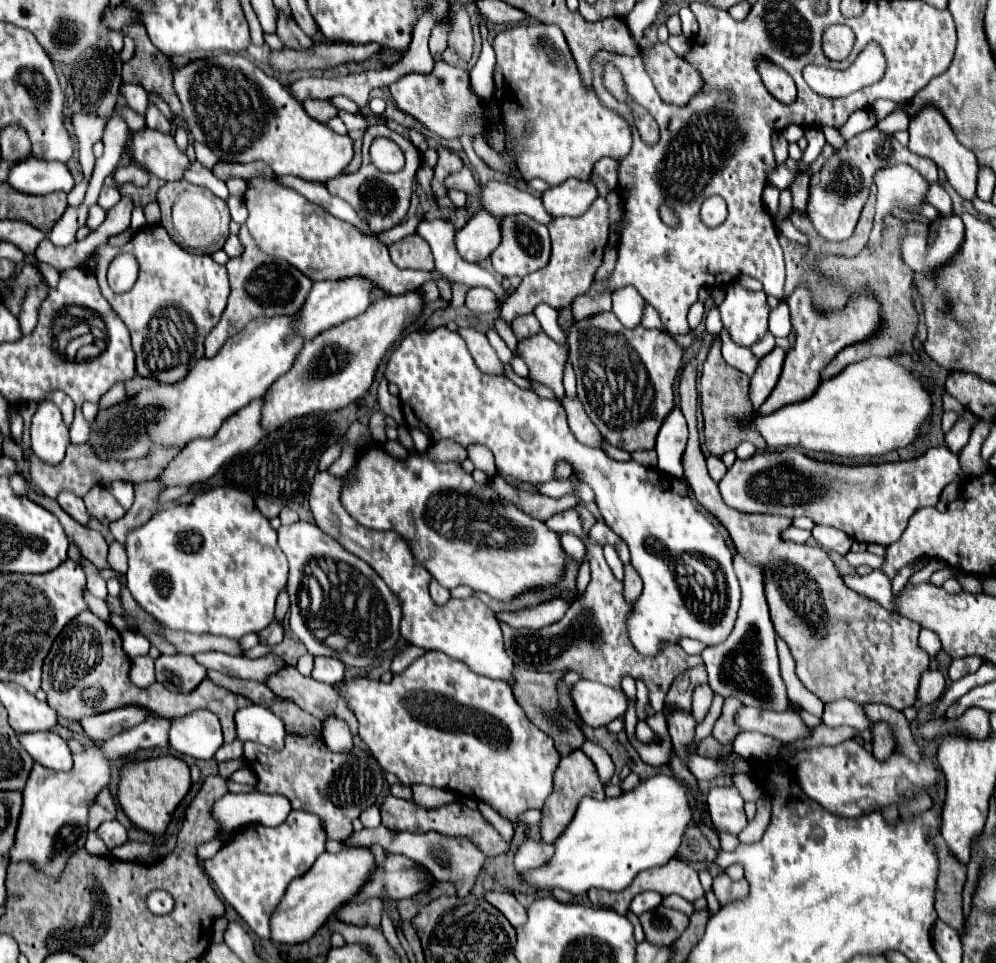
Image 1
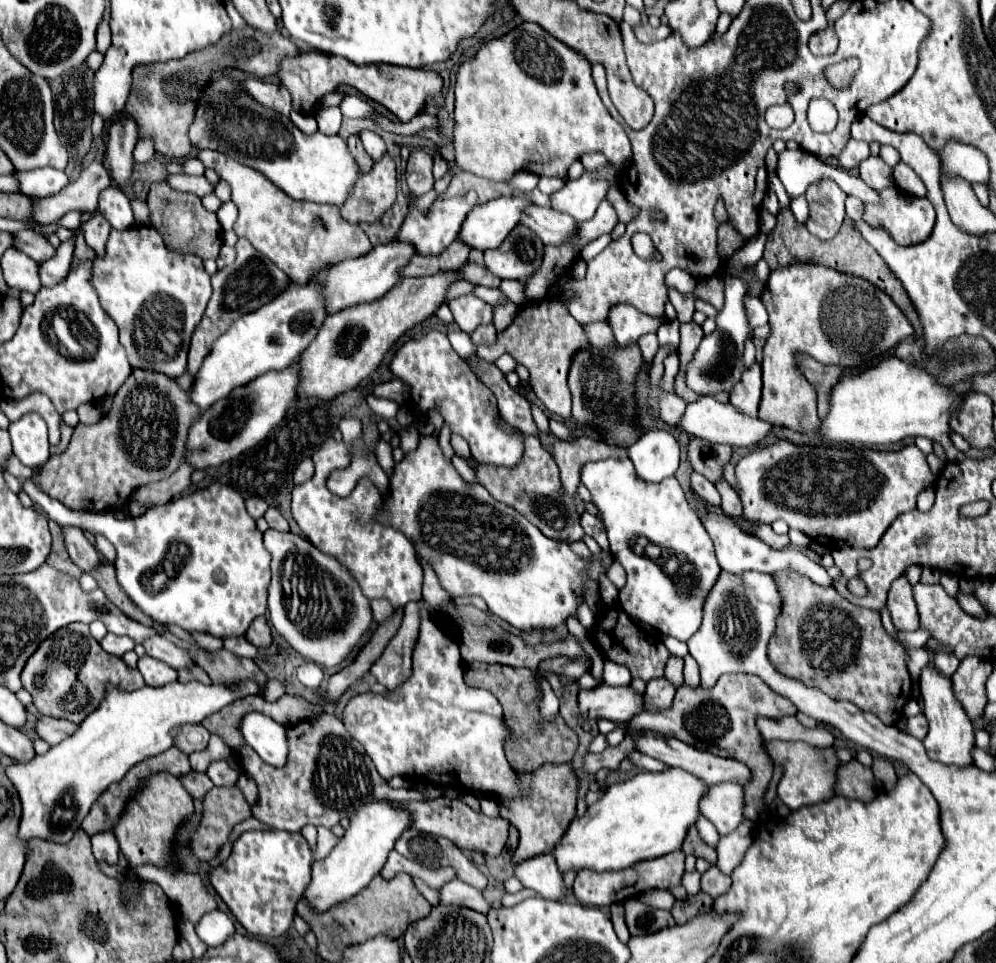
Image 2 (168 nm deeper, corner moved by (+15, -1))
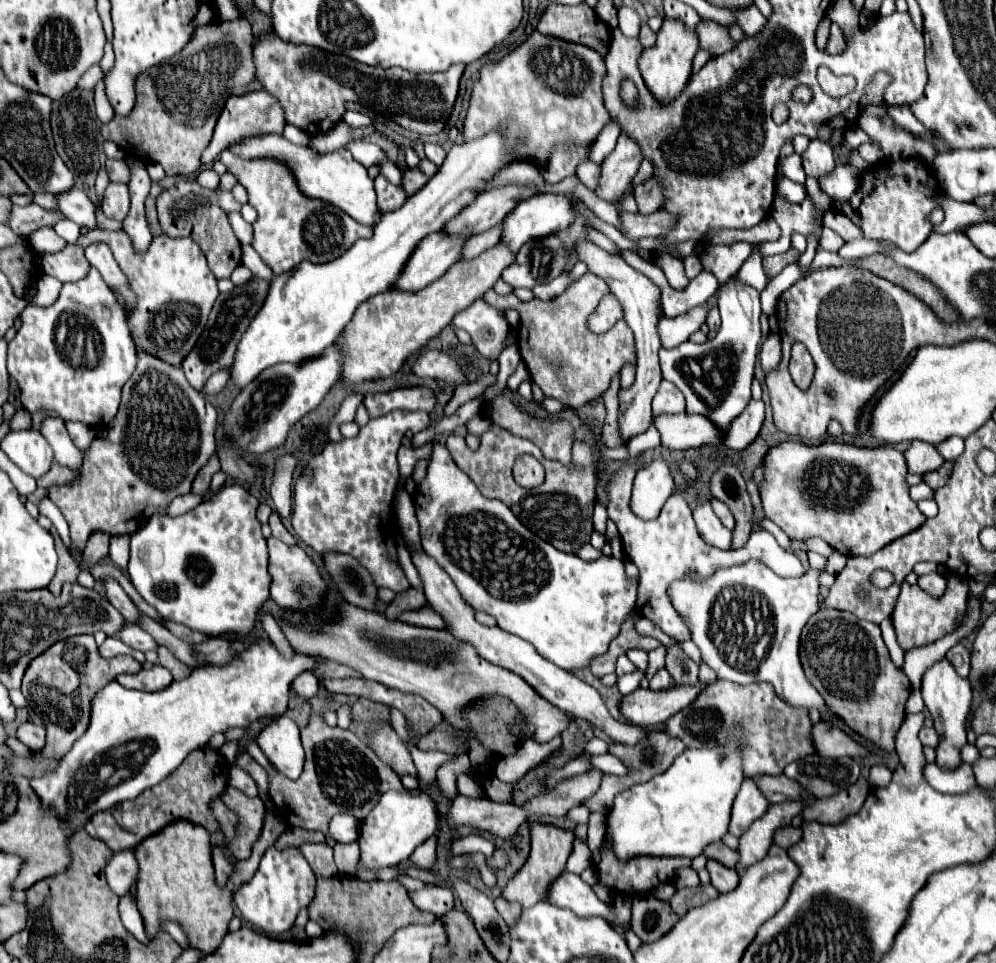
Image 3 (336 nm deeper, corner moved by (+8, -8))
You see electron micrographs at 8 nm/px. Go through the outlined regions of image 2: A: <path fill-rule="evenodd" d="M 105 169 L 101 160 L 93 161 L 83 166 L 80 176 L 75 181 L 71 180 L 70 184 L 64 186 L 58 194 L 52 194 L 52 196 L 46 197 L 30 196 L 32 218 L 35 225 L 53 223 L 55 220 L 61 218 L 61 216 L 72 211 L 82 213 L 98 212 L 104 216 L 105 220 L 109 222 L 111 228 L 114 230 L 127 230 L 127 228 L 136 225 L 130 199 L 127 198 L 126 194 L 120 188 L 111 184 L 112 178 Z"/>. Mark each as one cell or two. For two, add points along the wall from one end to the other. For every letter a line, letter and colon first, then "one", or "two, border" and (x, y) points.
A: two, border (111, 185), (108, 185), (98, 195), (97, 211)

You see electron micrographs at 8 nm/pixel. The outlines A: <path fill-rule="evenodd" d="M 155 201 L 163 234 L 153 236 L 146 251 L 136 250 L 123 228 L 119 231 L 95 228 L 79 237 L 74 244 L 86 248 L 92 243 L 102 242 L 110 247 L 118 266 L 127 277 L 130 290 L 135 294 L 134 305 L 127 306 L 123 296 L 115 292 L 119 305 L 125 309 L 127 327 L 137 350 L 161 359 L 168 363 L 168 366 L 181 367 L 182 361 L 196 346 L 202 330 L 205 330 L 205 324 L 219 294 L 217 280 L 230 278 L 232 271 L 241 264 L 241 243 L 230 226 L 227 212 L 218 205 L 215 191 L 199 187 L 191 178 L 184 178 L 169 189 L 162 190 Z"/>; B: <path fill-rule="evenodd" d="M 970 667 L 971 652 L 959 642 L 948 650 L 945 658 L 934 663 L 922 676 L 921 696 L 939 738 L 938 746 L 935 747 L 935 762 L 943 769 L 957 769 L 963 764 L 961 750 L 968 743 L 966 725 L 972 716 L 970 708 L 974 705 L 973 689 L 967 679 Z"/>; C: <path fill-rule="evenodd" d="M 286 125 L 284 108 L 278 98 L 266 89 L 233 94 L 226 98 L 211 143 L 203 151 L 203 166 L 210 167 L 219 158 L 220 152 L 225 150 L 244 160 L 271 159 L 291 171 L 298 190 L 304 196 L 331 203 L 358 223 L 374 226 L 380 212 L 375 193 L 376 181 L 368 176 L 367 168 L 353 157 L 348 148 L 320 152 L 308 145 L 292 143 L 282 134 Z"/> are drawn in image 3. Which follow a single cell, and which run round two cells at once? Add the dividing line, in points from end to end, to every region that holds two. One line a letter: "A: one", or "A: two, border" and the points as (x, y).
A: two, border (163, 234), (175, 237), (190, 237), (203, 252), (208, 268), (217, 279)
B: two, border (944, 658), (961, 676), (966, 678)
C: two, border (281, 134), (279, 132), (267, 132), (246, 135), (232, 142), (227, 149)

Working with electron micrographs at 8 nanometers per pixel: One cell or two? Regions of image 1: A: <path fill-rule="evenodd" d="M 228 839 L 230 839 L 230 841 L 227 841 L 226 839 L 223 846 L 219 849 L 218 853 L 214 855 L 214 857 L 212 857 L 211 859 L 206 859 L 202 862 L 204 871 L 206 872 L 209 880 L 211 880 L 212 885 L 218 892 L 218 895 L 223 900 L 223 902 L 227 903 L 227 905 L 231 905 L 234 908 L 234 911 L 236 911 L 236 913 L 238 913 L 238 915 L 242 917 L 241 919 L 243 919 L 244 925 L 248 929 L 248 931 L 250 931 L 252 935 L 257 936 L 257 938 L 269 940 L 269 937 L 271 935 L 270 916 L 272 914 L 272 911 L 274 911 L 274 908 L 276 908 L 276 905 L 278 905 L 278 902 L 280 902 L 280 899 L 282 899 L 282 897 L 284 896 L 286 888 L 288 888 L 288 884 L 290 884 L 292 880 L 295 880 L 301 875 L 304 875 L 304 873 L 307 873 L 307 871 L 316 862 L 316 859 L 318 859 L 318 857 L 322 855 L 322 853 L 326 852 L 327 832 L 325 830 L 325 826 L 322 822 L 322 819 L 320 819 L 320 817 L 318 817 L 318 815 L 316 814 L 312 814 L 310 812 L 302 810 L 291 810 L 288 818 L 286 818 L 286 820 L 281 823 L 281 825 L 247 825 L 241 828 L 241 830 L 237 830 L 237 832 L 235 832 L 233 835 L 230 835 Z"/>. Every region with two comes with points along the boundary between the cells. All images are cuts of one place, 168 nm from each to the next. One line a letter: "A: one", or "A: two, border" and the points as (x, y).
A: one

